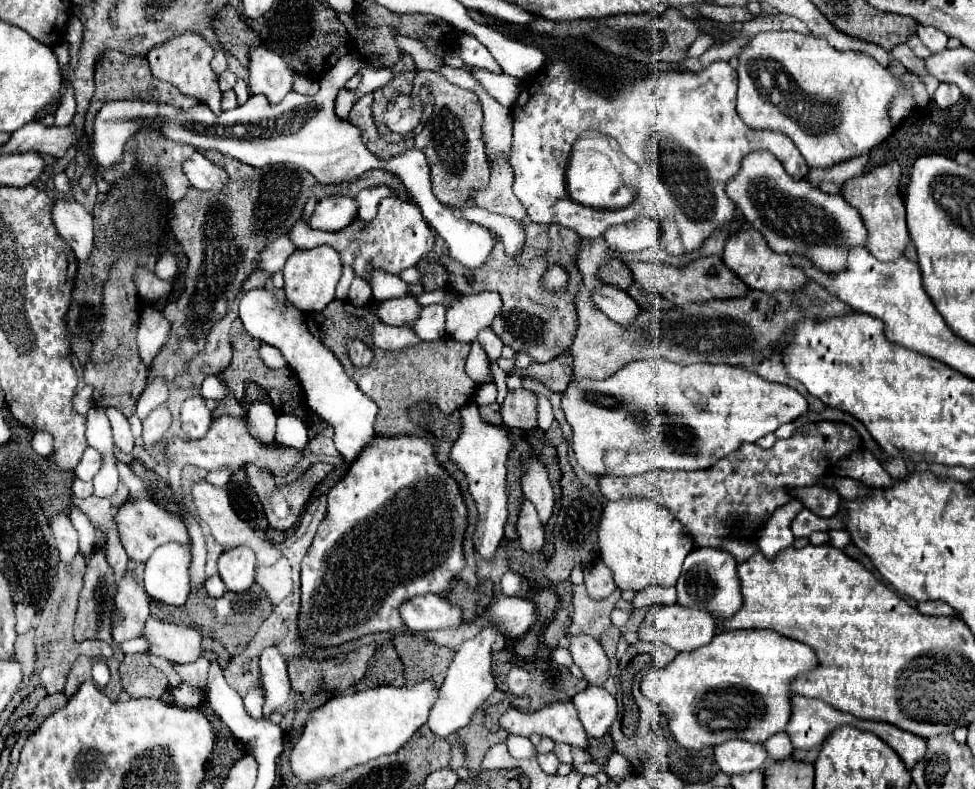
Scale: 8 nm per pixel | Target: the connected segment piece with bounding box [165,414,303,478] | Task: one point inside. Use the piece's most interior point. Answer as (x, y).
(229, 443)

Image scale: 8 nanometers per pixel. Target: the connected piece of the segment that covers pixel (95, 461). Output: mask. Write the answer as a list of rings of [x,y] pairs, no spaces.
[[[87,448],[85,454],[83,454],[83,458],[81,458],[81,462],[79,462],[77,468],[75,468],[75,476],[77,476],[79,480],[91,480],[91,478],[97,474],[99,466],[101,466],[101,456],[99,456],[99,452],[93,450],[93,448]]]

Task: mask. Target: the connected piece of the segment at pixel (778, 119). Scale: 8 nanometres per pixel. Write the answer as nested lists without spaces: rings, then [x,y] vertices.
[[[765,32],[765,34],[757,34],[755,38],[749,40],[749,44],[743,48],[741,56],[739,56],[739,94],[737,94],[737,112],[739,116],[743,118],[743,122],[747,126],[753,126],[755,130],[781,130],[783,134],[787,134],[797,150],[803,154],[805,162],[809,168],[831,168],[835,164],[841,164],[841,162],[847,162],[847,160],[853,160],[857,156],[865,156],[869,154],[873,148],[881,146],[887,138],[889,138],[889,132],[891,132],[891,116],[889,116],[889,108],[891,108],[891,102],[897,94],[901,94],[903,90],[909,90],[917,102],[917,106],[927,106],[929,104],[929,98],[927,98],[927,88],[925,88],[925,82],[921,82],[921,78],[917,74],[911,74],[909,70],[897,78],[889,68],[883,68],[879,66],[879,62],[865,54],[865,52],[841,52],[841,50],[835,50],[827,40],[823,38],[815,38],[815,36],[801,36],[797,32]]]

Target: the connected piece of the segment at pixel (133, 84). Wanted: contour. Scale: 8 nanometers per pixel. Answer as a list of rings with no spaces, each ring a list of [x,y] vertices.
[[[107,50],[95,64],[95,94],[93,94],[87,118],[93,120],[105,102],[115,102],[115,100],[163,102],[163,104],[171,104],[171,106],[183,108],[183,110],[199,104],[197,98],[179,94],[179,90],[175,90],[175,86],[171,86],[171,82],[159,82],[147,66],[147,56],[127,56],[117,50]]]

